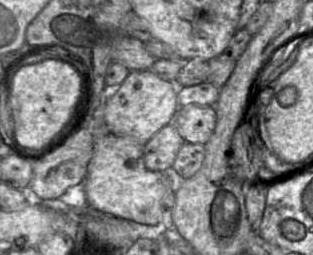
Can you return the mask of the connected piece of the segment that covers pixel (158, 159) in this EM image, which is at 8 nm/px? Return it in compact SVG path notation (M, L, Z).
M173 123L164 126L144 144L143 161L146 168L170 173L176 155L184 143Z

